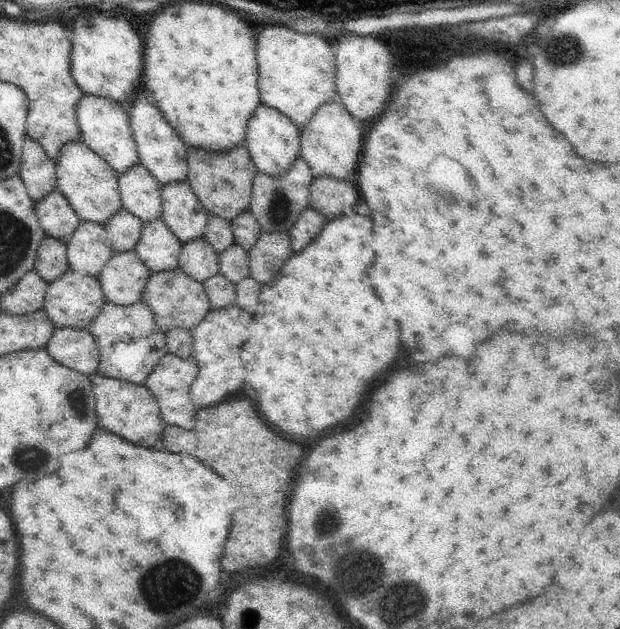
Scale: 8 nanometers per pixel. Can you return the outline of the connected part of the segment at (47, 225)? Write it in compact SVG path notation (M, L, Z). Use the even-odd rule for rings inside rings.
M56 188L35 203L35 211L45 236L56 240L66 241L80 224L80 216Z

